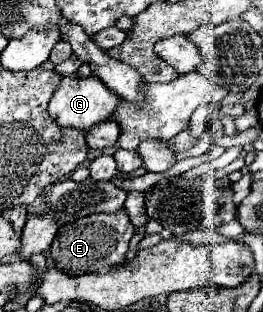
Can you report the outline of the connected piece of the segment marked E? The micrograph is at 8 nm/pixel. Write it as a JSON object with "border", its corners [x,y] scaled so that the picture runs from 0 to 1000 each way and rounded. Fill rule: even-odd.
{"border":[[[456,673],[456,686],[350,686],[335,699],[297,699],[274,718],[243,718],[190,788],[205,859],[259,885],[304,885],[335,872],[380,872],[403,853],[449,853],[479,833],[502,750],[510,724],[471,673]]]}

